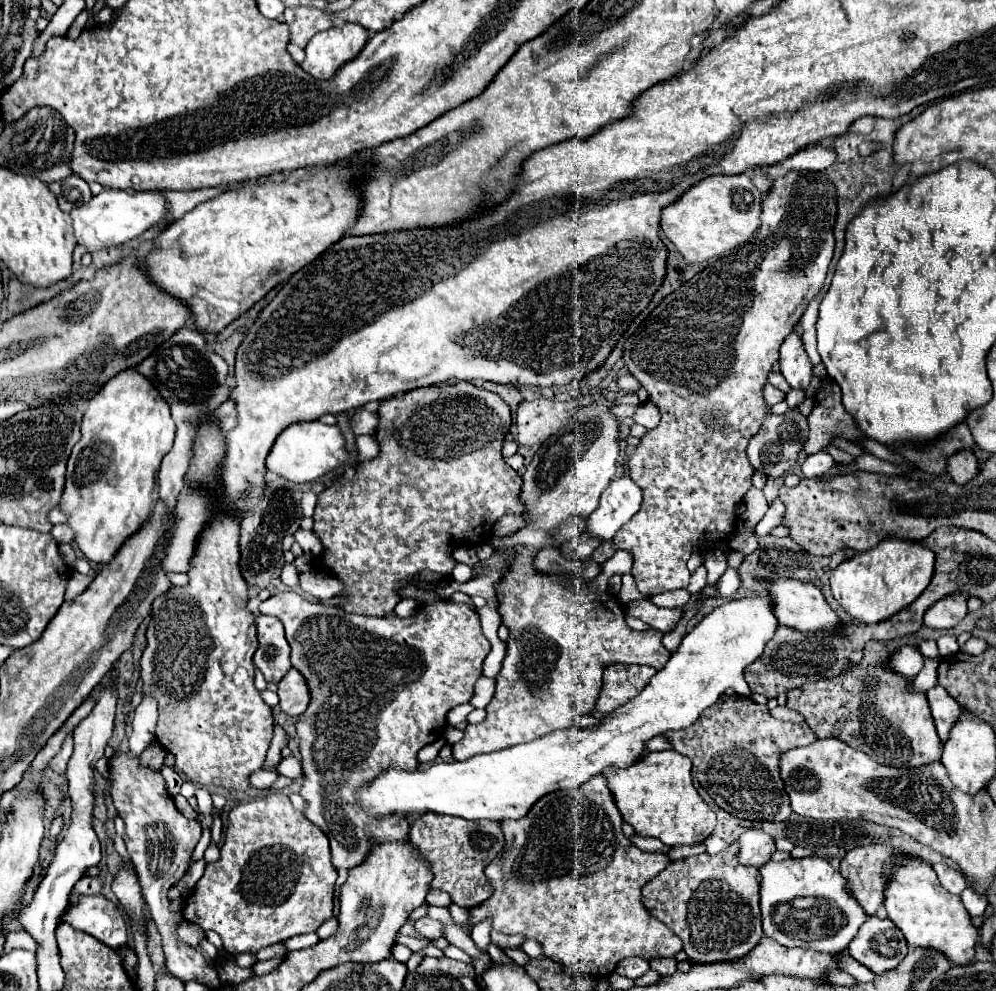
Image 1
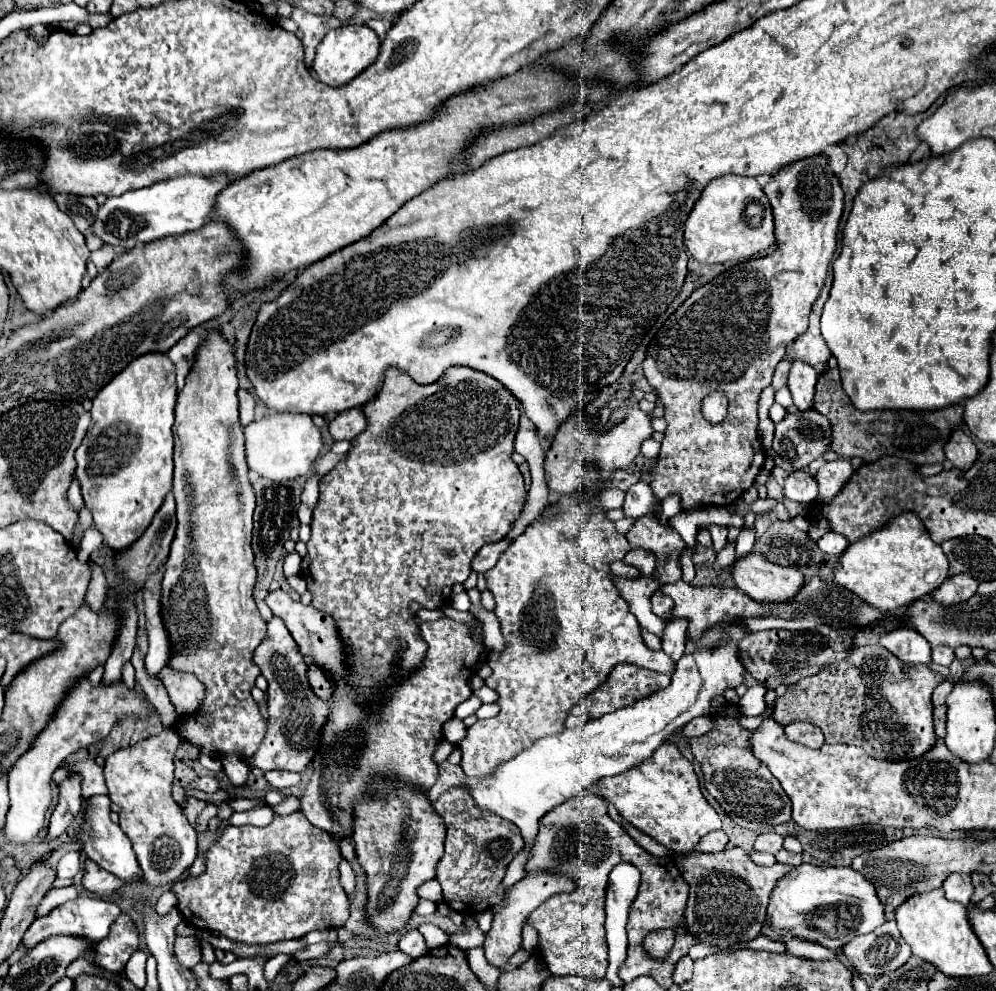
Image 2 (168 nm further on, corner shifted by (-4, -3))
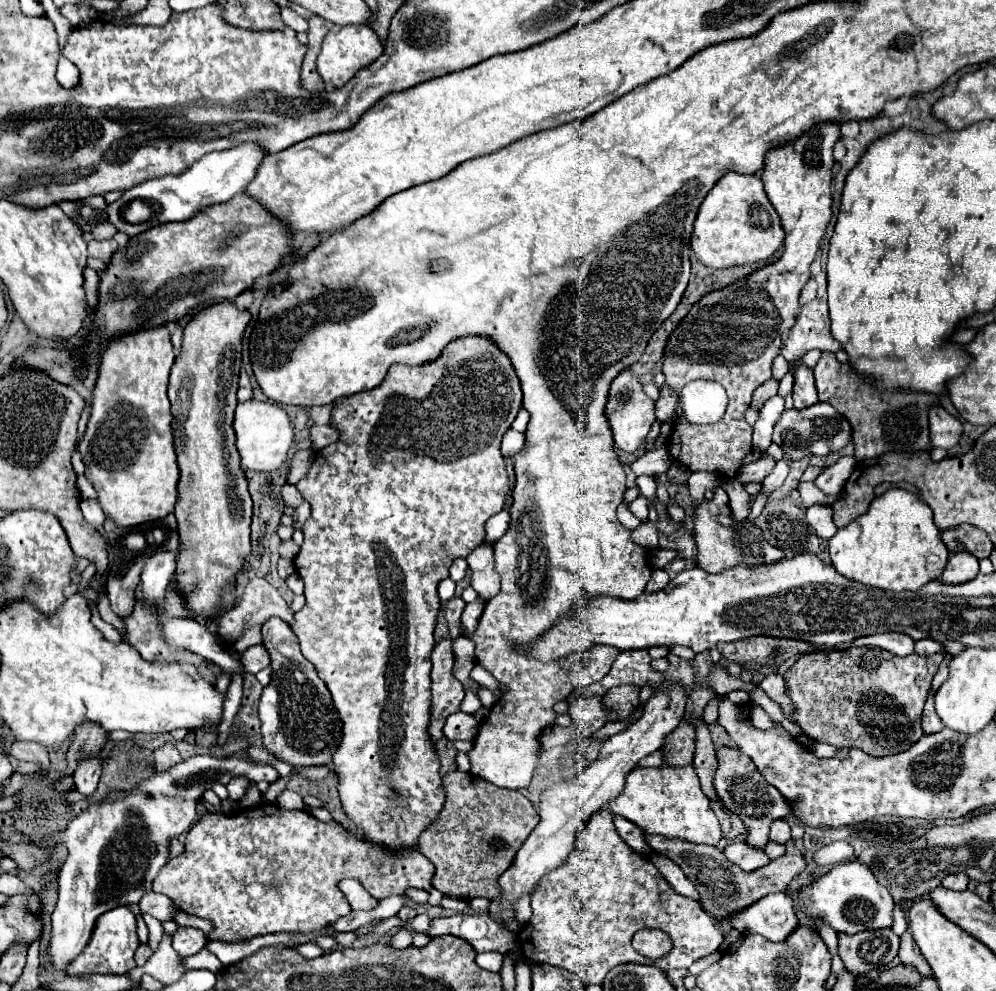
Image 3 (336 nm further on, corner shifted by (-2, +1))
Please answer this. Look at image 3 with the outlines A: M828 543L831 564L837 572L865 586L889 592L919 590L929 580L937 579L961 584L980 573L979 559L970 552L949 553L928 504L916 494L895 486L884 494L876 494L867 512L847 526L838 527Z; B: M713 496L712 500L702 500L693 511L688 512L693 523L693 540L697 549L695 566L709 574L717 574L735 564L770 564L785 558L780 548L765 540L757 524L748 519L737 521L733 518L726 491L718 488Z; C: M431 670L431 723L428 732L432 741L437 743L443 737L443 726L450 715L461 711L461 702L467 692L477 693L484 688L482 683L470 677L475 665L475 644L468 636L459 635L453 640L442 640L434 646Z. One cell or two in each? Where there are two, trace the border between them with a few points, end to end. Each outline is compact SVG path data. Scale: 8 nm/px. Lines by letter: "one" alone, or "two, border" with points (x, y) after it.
A: two, border (950, 554), (941, 571), (940, 578)
B: one
C: two, border (453, 640), (451, 643), (454, 654), (452, 674), (459, 681), (465, 692)

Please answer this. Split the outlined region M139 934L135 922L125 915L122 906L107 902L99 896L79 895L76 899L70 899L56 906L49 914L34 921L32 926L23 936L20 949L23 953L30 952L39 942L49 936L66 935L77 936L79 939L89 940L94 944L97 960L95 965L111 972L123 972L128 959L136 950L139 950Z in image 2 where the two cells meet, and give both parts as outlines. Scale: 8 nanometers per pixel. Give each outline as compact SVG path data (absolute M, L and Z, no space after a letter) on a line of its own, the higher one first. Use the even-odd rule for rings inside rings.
M79 895L76 899L63 902L46 916L35 920L24 934L20 949L24 954L28 953L39 942L54 935L77 936L79 939L89 940L92 944L101 943L102 940L109 939L110 931L113 929L113 925L117 923L117 918L122 912L122 906L107 902L99 896L93 898L92 896Z
M122 912L110 931L109 939L94 944L97 953L95 965L111 972L123 972L128 959L139 950L139 934L135 922Z

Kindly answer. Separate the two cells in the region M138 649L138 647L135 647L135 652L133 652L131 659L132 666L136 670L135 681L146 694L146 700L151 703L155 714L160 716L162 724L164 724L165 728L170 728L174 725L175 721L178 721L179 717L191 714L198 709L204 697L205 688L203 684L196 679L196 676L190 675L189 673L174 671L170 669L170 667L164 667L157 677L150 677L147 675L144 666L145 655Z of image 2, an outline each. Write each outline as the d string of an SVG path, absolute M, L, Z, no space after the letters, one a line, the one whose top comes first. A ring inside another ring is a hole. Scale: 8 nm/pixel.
M135 647L135 652L133 652L131 659L132 666L136 670L135 681L146 694L146 700L151 703L155 714L160 716L162 724L164 724L165 728L170 728L175 721L178 721L178 713L176 713L175 706L170 700L166 687L159 681L159 678L147 675L144 666L145 655L138 649L138 647Z
M164 667L157 678L166 687L179 717L191 714L198 709L204 697L205 688L196 679L196 676Z

